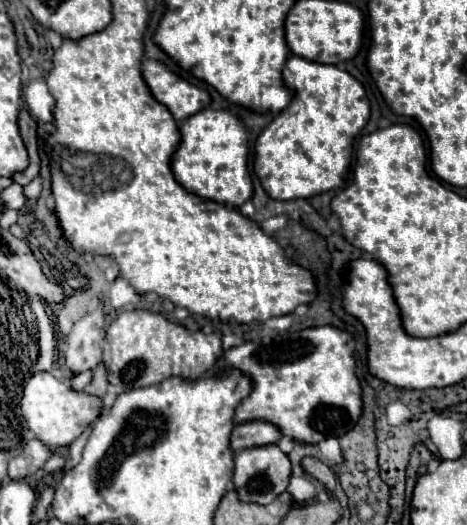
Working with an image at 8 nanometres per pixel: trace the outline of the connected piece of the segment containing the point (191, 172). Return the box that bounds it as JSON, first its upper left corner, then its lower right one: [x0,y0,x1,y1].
[172,110,252,206]

